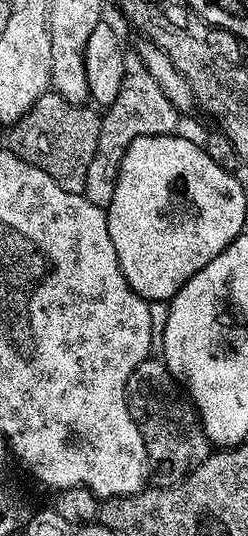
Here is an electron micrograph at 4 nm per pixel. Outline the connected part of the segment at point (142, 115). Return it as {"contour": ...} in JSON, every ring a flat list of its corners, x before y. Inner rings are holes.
{"contour":[[131,50,126,53,124,70,120,94,102,113,103,125,97,138,97,154,93,154,93,162,89,162,85,186,81,193,89,202,93,202,93,206,104,210,109,206,109,202,113,202,117,174,121,170,121,162,125,158,127,147,142,136,172,135,181,115,175,103,165,96,165,90,161,90,153,74,147,72,138,51]]}

